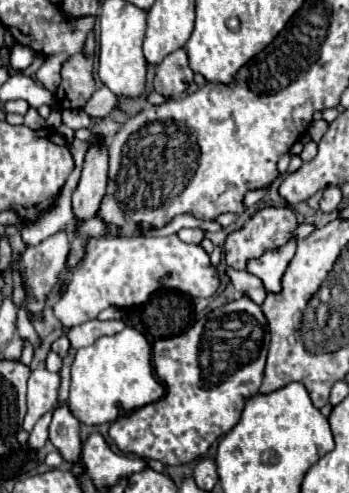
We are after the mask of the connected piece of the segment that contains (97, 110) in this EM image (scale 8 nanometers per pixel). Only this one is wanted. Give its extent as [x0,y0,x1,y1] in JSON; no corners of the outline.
[84,87,118,119]

